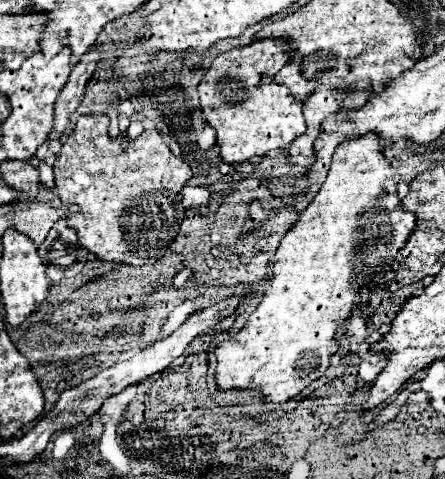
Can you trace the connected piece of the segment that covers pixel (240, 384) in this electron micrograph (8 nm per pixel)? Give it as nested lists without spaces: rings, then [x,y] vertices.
[[[373,134],[349,140],[335,150],[323,188],[301,212],[297,224],[283,236],[275,252],[273,280],[269,278],[267,294],[261,296],[245,326],[217,348],[215,382],[219,390],[253,390],[267,402],[265,412],[277,410],[279,404],[297,398],[303,388],[325,374],[329,358],[339,348],[335,336],[341,326],[357,312],[363,316],[367,306],[381,306],[379,286],[387,284],[385,272],[391,270],[397,252],[413,230],[413,214],[405,212],[397,200],[393,172],[395,168],[385,160]]]

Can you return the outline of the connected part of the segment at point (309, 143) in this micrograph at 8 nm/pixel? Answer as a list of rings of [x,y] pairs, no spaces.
[[[367,79],[357,84],[347,84],[343,88],[319,88],[315,94],[311,94],[305,100],[305,120],[307,120],[307,132],[299,136],[293,146],[299,148],[299,152],[307,158],[313,158],[313,142],[319,136],[321,124],[329,114],[335,114],[339,110],[351,110],[363,106],[370,97],[370,81]]]

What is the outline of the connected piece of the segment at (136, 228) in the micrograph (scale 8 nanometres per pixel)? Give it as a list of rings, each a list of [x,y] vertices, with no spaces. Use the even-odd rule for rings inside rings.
[[[105,114],[79,118],[57,154],[55,192],[61,202],[81,208],[67,218],[67,226],[77,232],[79,244],[103,262],[131,266],[159,262],[161,270],[177,274],[180,269],[171,267],[173,261],[166,259],[172,254],[167,246],[181,232],[182,224],[169,224],[169,200],[181,200],[181,190],[193,176],[191,168],[171,154],[155,128],[145,130],[133,144],[125,140],[125,134],[111,138],[107,128]]]

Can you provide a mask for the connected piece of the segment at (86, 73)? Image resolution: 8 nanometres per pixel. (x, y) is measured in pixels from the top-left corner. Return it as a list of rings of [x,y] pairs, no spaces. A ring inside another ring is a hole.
[[[93,48],[85,54],[85,58],[81,58],[81,62],[77,66],[73,66],[63,92],[59,92],[59,96],[57,96],[55,112],[53,112],[55,114],[53,132],[47,136],[47,140],[55,140],[65,134],[67,122],[69,122],[71,114],[75,112],[75,108],[81,104],[83,94],[85,94],[85,86],[97,66],[97,56],[99,56],[99,52]]]

